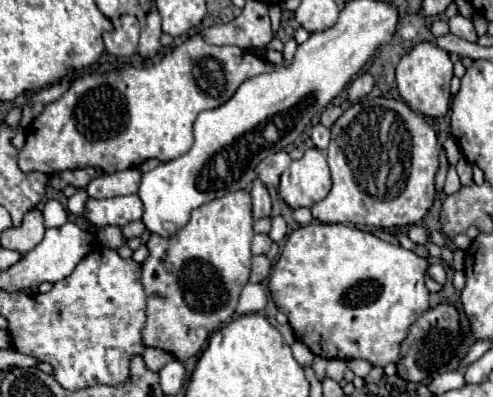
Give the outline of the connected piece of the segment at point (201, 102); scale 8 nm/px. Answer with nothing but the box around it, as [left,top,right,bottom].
[19,35,271,175]

